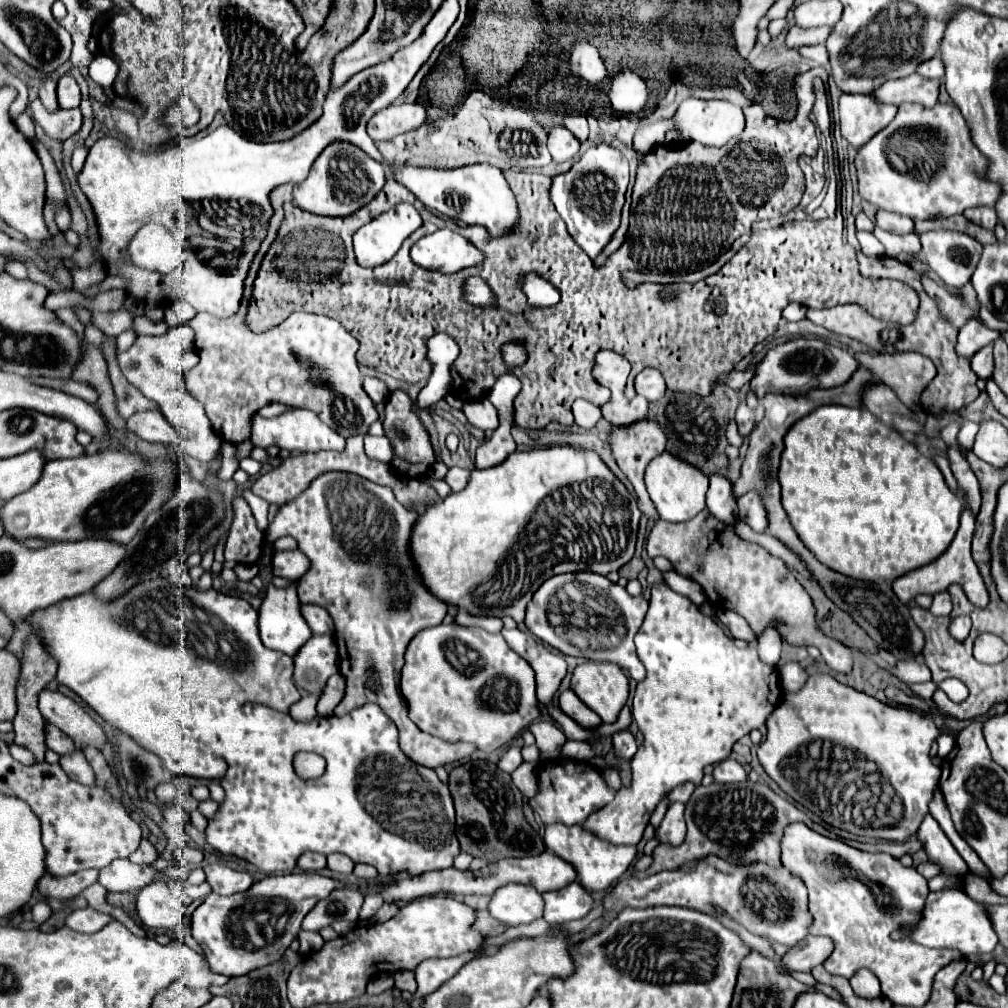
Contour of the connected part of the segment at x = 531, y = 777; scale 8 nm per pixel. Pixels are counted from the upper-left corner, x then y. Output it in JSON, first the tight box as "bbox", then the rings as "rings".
{"bbox":[511,762,537,798],"rings":[[[523,762],[523,764],[521,764],[521,766],[511,774],[513,784],[523,792],[523,796],[525,796],[525,798],[535,796],[535,792],[537,792],[535,766],[537,766],[537,764],[527,764],[527,762]]]}

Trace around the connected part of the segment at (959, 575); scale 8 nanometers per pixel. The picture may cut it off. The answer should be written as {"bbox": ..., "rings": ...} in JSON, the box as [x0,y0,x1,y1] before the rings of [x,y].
{"bbox":[893,508,989,608],"rings":[[[965,508],[963,514],[961,514],[961,526],[951,542],[951,546],[935,560],[935,562],[929,562],[927,566],[921,566],[917,570],[911,570],[911,574],[903,574],[901,578],[897,578],[893,582],[893,592],[897,594],[897,598],[905,604],[909,604],[917,594],[937,594],[937,592],[945,592],[951,584],[959,584],[963,588],[963,592],[967,594],[967,598],[983,608],[989,604],[989,594],[987,594],[987,588],[985,588],[985,582],[979,574],[979,568],[977,564],[973,562],[971,558],[971,536],[973,536],[973,528],[975,528],[975,516]]]}

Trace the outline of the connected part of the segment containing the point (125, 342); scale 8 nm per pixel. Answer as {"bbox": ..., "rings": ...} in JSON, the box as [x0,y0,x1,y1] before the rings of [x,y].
{"bbox":[115,332,137,354],"rings":[[[123,332],[123,334],[119,334],[119,336],[117,336],[117,340],[115,340],[117,354],[121,354],[121,352],[123,352],[123,350],[127,350],[127,348],[131,348],[131,344],[135,342],[135,338],[137,338],[137,334],[135,334],[135,332]]]}

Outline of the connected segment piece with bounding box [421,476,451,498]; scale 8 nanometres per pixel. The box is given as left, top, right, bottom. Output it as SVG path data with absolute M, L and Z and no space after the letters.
M423 476L421 480L423 480L423 482L427 482L427 484L431 484L431 486L433 486L433 490L435 490L441 498L445 498L445 496L451 492L451 488L449 488L443 480L437 480L437 478L433 478L433 476Z

